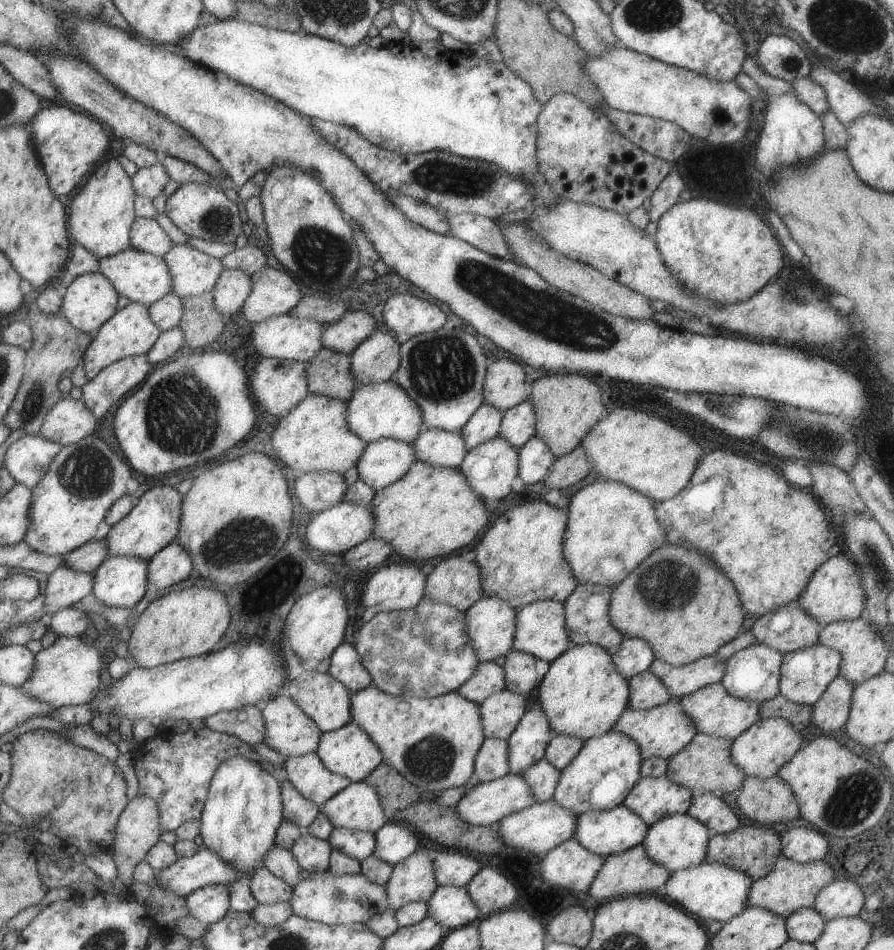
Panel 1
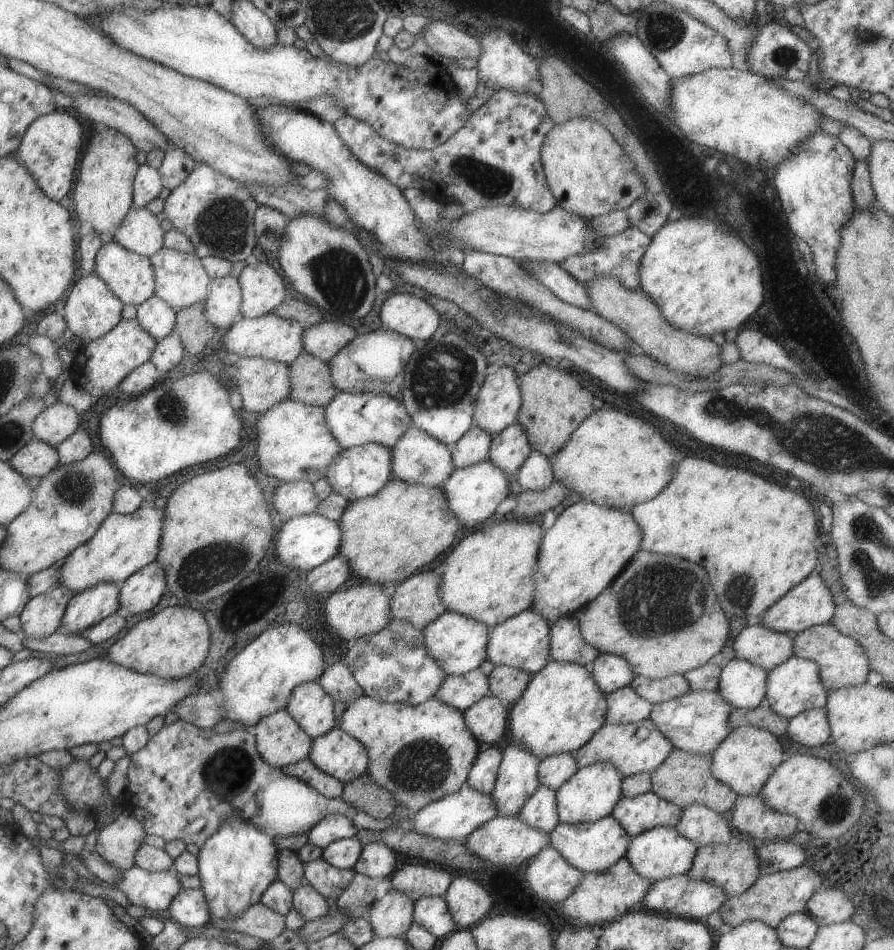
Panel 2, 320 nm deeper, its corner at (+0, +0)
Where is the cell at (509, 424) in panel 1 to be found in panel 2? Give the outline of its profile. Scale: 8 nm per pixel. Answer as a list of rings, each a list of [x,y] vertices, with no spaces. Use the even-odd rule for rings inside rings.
[[[516,422],[492,436],[488,460],[514,478],[529,452],[525,430]]]

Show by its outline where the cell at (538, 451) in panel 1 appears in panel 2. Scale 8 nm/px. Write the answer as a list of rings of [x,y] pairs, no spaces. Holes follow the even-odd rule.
[[[536,451],[529,452],[514,479],[522,491],[545,490],[554,480],[548,458]]]

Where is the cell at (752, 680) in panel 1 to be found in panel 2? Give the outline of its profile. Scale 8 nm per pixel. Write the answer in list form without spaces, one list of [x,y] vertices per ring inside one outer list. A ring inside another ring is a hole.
[[[734,656],[721,665],[716,691],[731,707],[752,709],[761,706],[764,704],[766,672]]]

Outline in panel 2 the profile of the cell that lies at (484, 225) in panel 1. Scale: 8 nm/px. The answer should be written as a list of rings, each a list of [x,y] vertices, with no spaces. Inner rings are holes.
[[[539,260],[519,261],[519,266],[527,272],[529,278],[535,278],[541,286],[545,286],[559,300],[584,310],[590,310],[589,296],[585,286],[580,284],[556,263],[540,262]]]

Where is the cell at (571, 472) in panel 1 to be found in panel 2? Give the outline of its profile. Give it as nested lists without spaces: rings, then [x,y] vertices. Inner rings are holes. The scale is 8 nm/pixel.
[[[553,480],[548,488],[539,491],[521,491],[515,496],[515,507],[510,512],[511,517],[518,520],[543,514],[545,510],[551,510],[562,502],[568,493],[567,486],[563,486],[559,480]]]

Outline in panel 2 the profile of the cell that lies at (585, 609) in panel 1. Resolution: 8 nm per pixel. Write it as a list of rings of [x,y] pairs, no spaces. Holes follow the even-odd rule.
[[[567,615],[549,623],[550,660],[589,667],[599,654],[580,635],[576,615]]]

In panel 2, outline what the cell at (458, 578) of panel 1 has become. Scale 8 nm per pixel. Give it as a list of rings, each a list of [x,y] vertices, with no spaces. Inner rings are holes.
[[[432,571],[418,572],[390,588],[391,619],[405,621],[421,630],[445,612],[438,595],[441,576]]]

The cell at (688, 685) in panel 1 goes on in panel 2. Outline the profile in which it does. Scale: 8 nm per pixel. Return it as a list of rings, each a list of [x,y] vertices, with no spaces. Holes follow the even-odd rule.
[[[634,675],[628,685],[637,693],[637,696],[651,704],[665,702],[690,691],[683,675],[671,675],[662,679],[648,679],[641,675]]]

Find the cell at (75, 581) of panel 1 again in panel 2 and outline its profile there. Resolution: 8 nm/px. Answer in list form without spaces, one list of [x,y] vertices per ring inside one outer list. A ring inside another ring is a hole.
[[[60,584],[33,596],[19,615],[22,634],[37,640],[54,634],[71,598],[69,588]]]

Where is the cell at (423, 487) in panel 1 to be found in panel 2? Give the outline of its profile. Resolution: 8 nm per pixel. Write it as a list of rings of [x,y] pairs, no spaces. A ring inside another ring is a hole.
[[[394,477],[371,496],[347,503],[338,522],[341,526],[341,544],[337,555],[347,562],[352,579],[373,582],[389,589],[443,554],[453,544],[455,532],[460,527],[448,511],[447,500],[440,487],[412,484]]]

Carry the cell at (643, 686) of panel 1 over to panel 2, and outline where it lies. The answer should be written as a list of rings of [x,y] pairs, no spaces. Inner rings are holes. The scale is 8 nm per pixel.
[[[624,686],[605,695],[606,713],[604,724],[626,725],[647,719],[652,704],[629,686]]]

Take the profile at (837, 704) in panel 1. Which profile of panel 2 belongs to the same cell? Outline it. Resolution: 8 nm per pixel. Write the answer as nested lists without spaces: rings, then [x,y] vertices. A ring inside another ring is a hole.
[[[809,709],[788,720],[787,738],[801,747],[813,748],[830,742],[830,728],[824,709]]]

